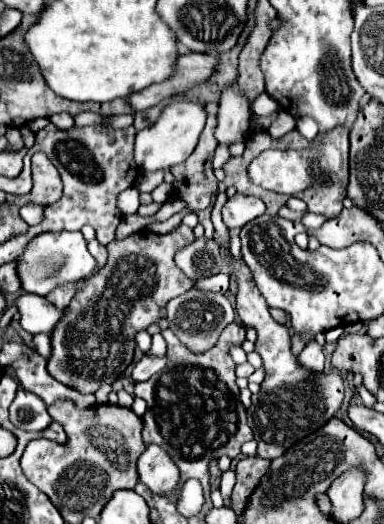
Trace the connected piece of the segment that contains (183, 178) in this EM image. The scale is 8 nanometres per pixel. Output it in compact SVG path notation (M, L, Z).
M208 104L206 110L208 110L208 120L206 120L206 128L200 136L196 150L186 158L186 162L182 162L170 170L176 176L174 190L178 194L186 194L186 198L204 198L204 208L210 206L210 198L218 186L218 180L216 180L216 176L212 172L212 164L210 164L212 154L218 146L218 142L214 138L218 104Z

